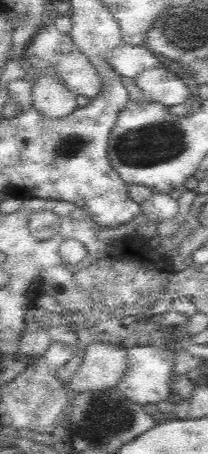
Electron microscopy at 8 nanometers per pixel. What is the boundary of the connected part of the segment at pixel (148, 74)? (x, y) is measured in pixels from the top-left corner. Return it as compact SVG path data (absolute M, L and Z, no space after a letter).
M163 65L141 71L141 75L137 75L135 81L147 101L161 103L167 109L177 107L179 103L185 103L189 99L189 89L183 83L183 79L179 79Z

